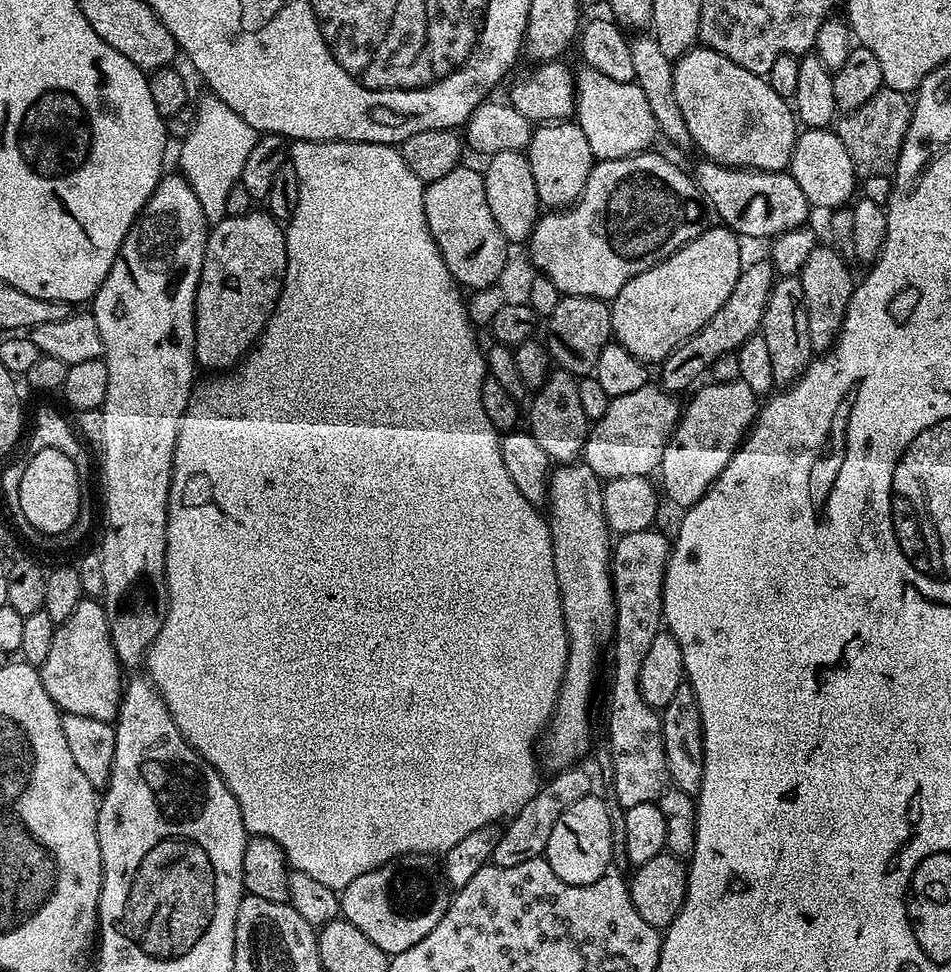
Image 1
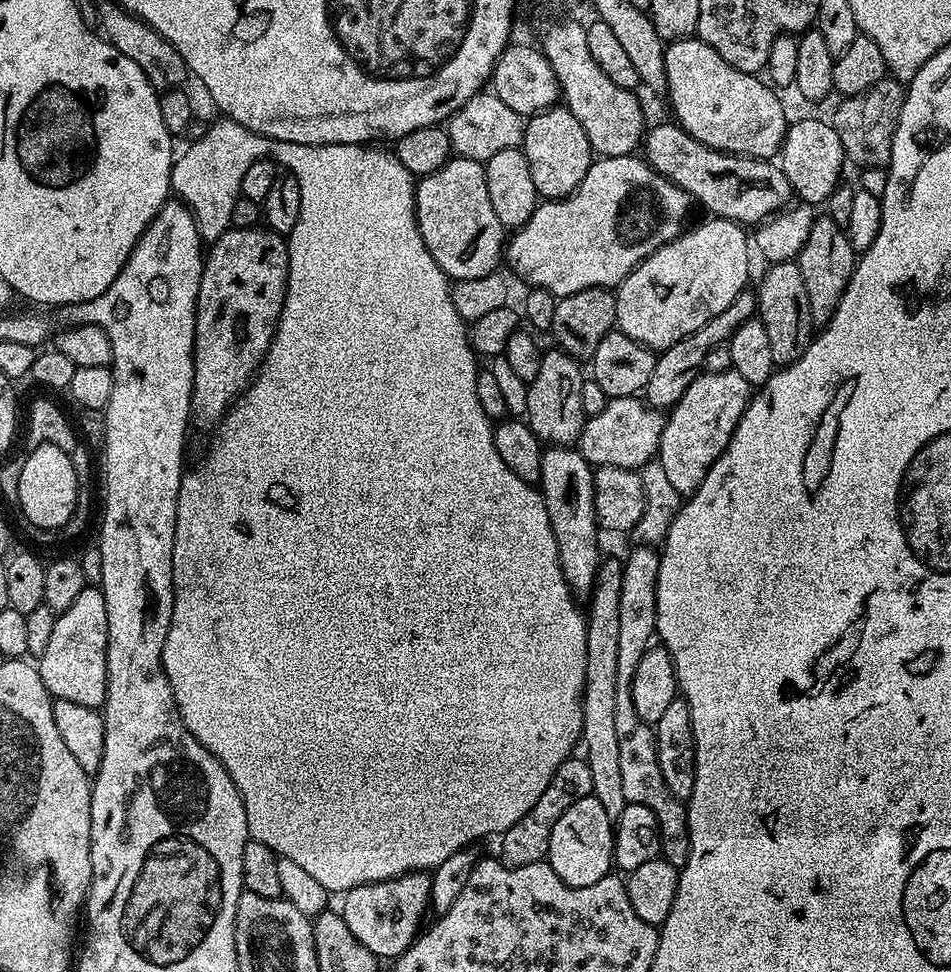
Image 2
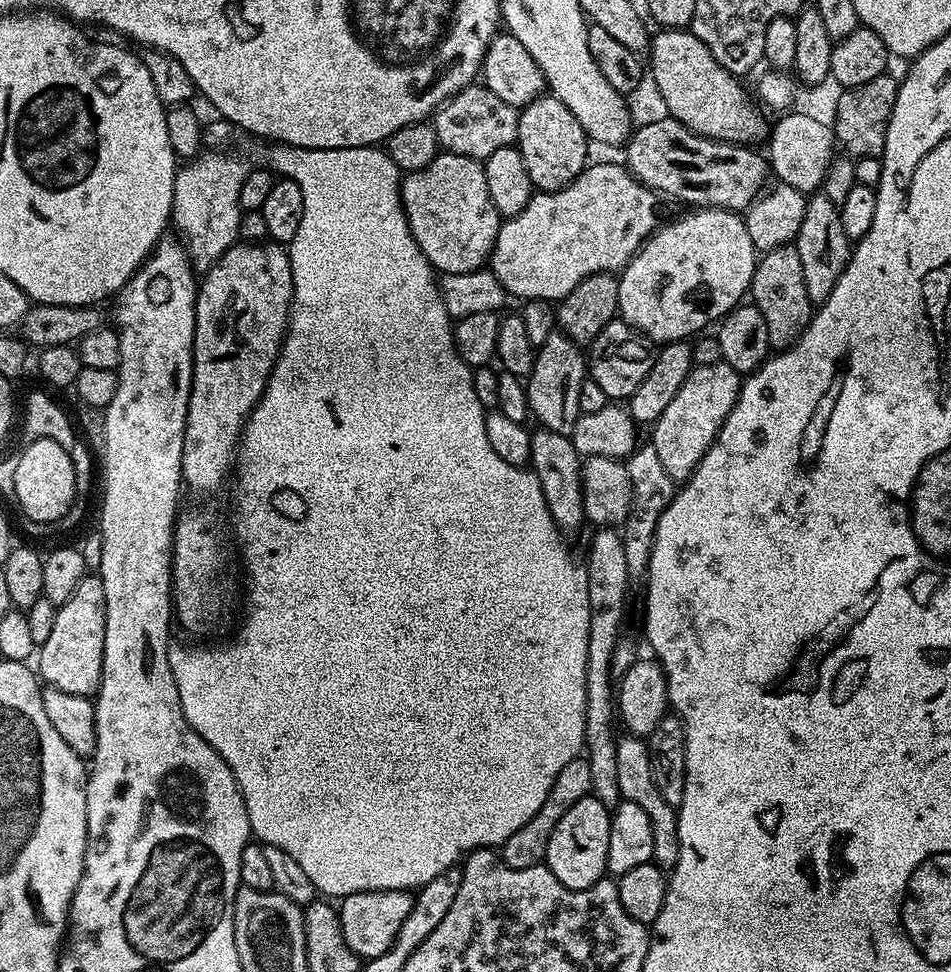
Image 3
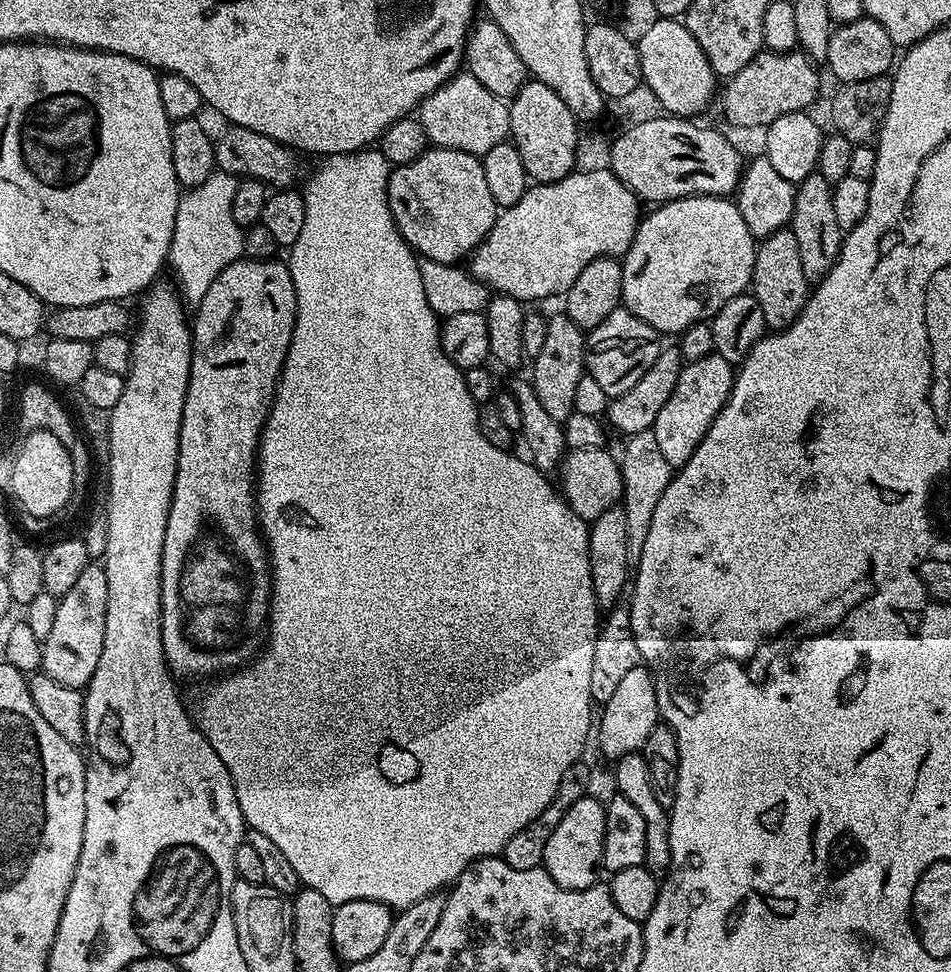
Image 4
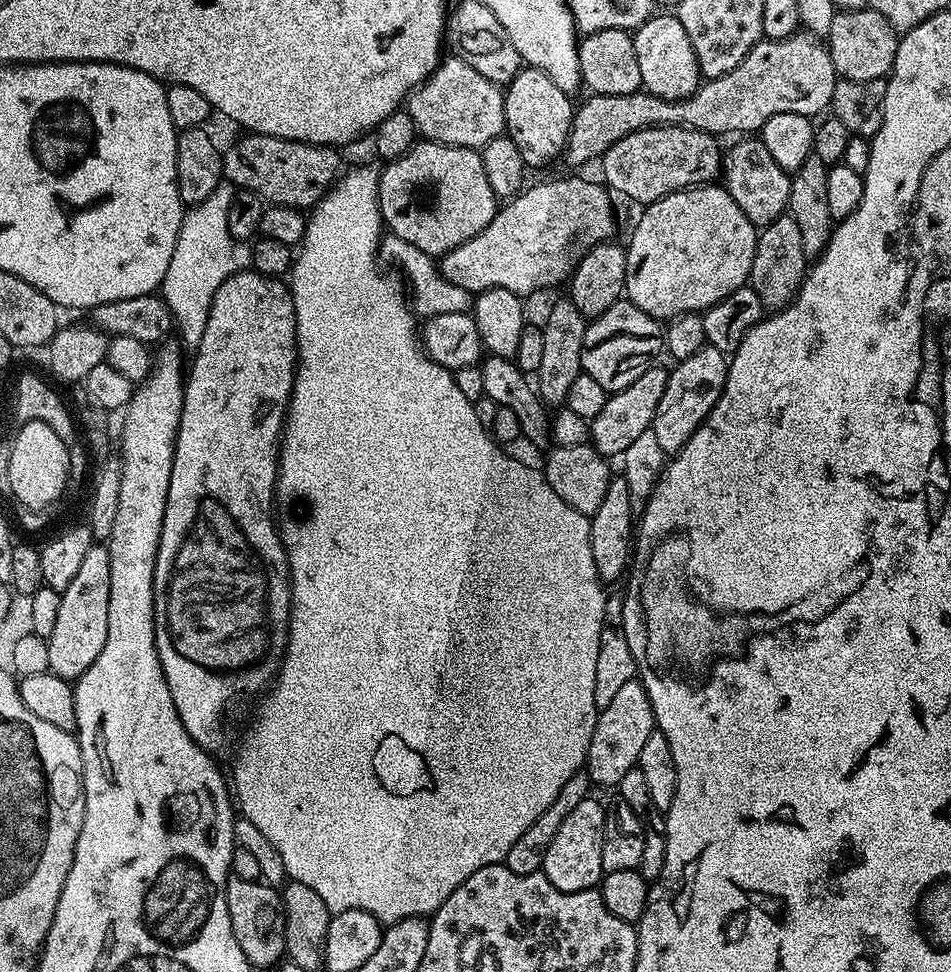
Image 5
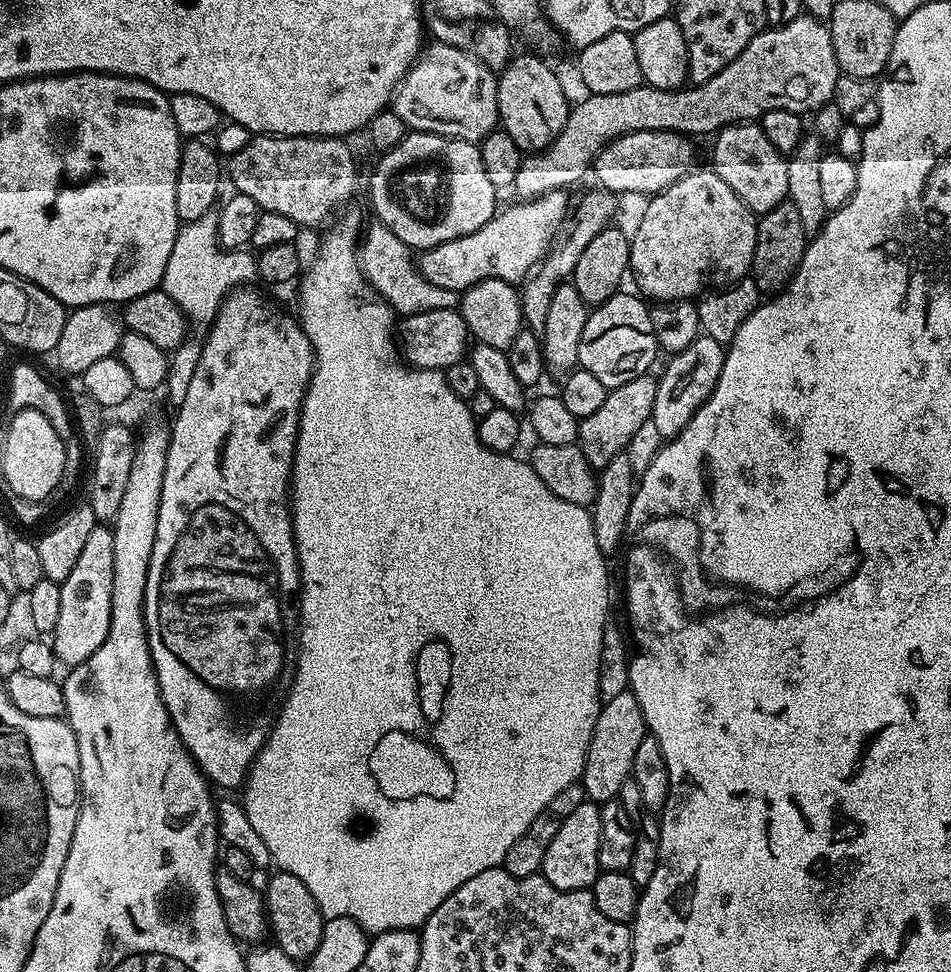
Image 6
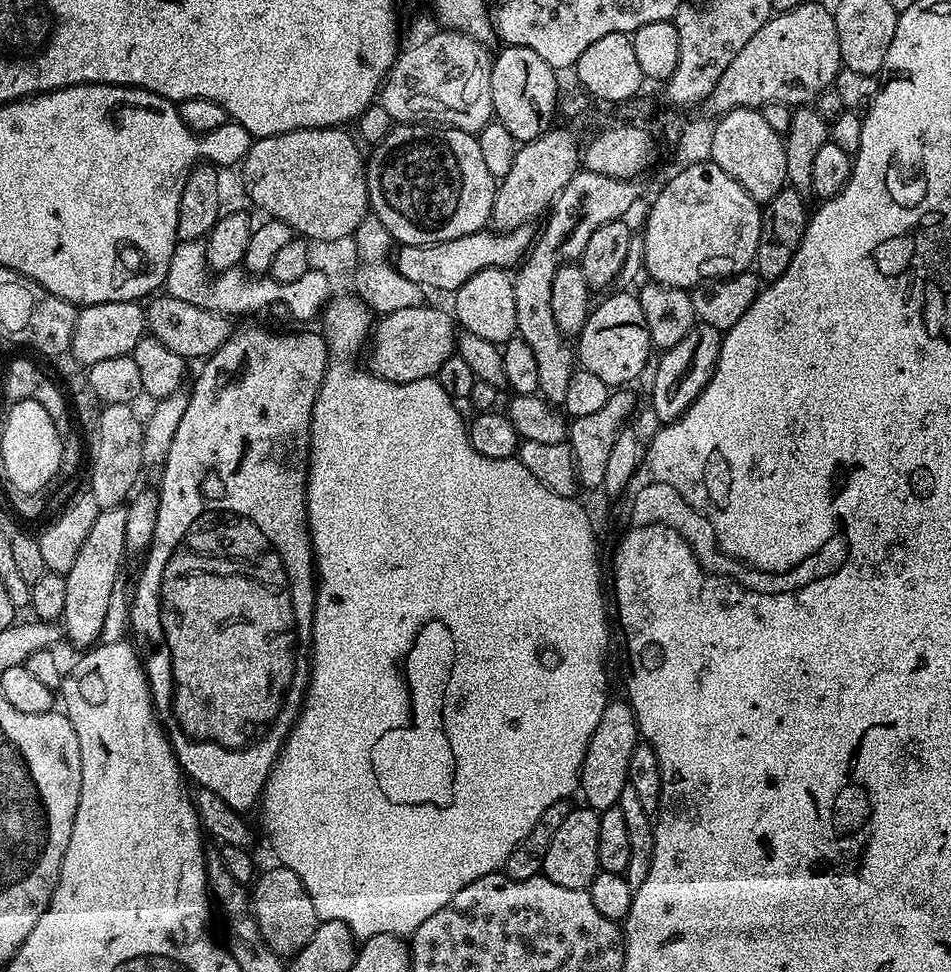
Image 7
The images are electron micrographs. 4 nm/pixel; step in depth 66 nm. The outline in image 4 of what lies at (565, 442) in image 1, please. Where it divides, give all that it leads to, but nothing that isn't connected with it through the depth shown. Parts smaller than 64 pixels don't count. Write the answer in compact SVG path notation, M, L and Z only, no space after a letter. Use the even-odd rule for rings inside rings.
M566 314L549 315L547 321L546 342L542 345L541 352L531 361L530 383L534 394L538 394L538 402L542 402L546 414L550 414L550 418L563 422L570 419L573 414L572 407L574 406L574 393L578 387L578 378L586 374L584 367L586 332Z

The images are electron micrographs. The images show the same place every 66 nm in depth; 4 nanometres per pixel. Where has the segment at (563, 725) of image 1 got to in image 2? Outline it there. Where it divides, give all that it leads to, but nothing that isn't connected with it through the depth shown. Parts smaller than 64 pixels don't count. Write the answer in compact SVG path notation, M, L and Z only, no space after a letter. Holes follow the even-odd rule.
M548 446L542 454L542 470L538 485L550 514L550 526L558 546L558 558L564 581L577 597L591 593L596 571L602 559L600 536L594 510L593 465L575 447Z

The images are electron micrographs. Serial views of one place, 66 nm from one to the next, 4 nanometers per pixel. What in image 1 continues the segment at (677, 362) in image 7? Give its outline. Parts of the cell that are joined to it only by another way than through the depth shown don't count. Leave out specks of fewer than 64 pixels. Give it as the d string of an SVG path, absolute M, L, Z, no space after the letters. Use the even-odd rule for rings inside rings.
M739 379L721 384L708 382L705 388L699 388L691 393L692 401L683 405L680 421L668 439L658 469L658 482L663 495L685 510L696 504L698 498L702 498L702 494L706 494L706 490L718 478L718 474L726 470L730 458L756 423L758 411L758 397L754 390L750 390L750 386Z

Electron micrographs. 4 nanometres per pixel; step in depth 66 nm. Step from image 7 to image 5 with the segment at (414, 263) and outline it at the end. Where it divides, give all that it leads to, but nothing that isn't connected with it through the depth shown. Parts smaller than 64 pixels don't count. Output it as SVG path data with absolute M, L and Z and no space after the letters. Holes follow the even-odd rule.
M568 176L565 180L529 183L505 206L497 207L494 218L470 242L462 242L445 256L439 257L441 275L473 294L488 288L501 288L528 298L539 288L560 284L571 277L576 261L616 232L609 189L603 183Z

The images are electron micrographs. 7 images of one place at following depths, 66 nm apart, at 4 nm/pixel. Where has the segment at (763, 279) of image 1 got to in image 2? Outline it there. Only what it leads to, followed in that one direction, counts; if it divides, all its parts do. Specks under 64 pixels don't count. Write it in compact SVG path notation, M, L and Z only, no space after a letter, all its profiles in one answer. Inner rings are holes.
M745 290L738 294L738 298L734 298L734 302L730 302L730 306L726 306L726 310L722 310L722 314L710 318L706 326L699 328L697 332L690 334L682 342L674 342L674 346L663 349L654 362L650 382L646 382L642 393L643 399L651 408L671 410L678 402L678 398L686 394L686 386L690 386L690 382L694 382L694 378L703 369L706 354L714 350L714 346L727 344L734 330L738 330L742 322L753 319L756 315L756 293L752 290Z

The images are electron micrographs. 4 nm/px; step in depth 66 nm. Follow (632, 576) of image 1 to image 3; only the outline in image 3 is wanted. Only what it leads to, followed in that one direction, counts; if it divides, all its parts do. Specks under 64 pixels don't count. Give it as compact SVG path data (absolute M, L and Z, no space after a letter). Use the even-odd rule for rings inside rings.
M624 734L616 741L616 753L618 754L618 790L621 797L630 802L638 802L642 810L646 810L650 822L654 828L654 854L652 863L665 870L676 867L678 862L678 822L676 821L677 809L662 798L662 794L656 788L656 775L652 773L652 759L648 753L647 743L641 737Z

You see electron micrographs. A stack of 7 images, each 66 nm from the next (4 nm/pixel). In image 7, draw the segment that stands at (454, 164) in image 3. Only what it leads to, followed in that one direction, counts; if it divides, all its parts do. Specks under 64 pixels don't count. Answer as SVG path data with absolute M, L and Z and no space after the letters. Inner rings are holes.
M397 123L382 138L382 142L371 149L372 157L369 155L366 160L366 175L368 177L368 202L370 212L381 220L382 226L389 232L391 239L397 245L405 244L437 244L446 242L450 238L462 238L475 232L481 231L491 221L492 207L496 197L497 177L486 170L486 161L482 158L482 149L478 147L476 136L470 132L463 132L461 129L437 126L433 123L422 124L399 124Z

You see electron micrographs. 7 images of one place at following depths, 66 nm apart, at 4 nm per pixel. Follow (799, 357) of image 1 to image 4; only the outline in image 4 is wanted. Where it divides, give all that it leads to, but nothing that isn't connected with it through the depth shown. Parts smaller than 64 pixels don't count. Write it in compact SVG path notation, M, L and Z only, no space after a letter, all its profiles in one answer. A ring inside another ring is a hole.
M791 227L779 228L757 243L750 292L756 297L758 306L762 306L764 323L769 329L788 328L796 321L798 314L802 314L810 295L810 281L802 270L798 238L794 238Z

